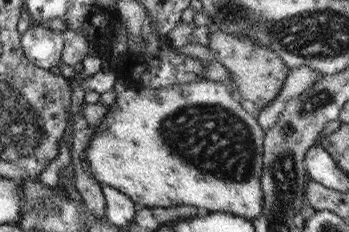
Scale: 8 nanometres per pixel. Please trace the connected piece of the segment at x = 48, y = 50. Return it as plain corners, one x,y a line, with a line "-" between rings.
37,24
19,34
19,40
23,56
30,63
46,70
59,65
62,40
58,32

